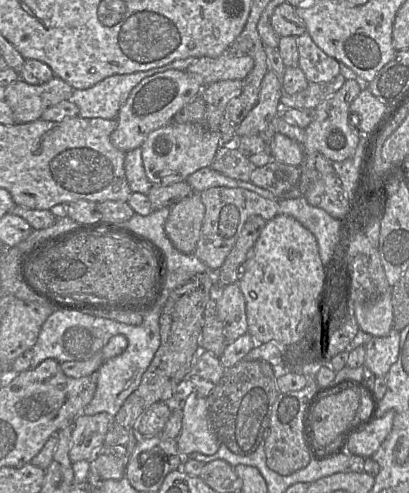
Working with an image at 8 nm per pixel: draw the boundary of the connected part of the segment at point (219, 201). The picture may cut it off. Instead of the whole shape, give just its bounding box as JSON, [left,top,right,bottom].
[194,187,278,271]

